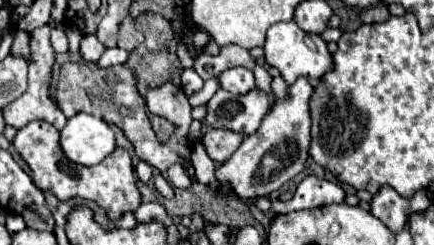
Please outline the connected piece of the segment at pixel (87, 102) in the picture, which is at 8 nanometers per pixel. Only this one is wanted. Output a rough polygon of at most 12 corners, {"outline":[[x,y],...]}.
{"outline":[[61,65],[55,101],[117,125],[141,161],[165,173],[189,159],[191,105],[177,87],[161,143],[125,65]]}

